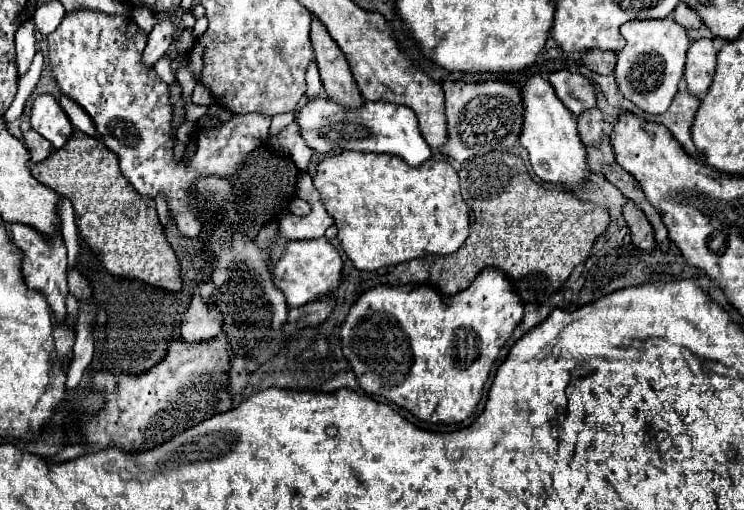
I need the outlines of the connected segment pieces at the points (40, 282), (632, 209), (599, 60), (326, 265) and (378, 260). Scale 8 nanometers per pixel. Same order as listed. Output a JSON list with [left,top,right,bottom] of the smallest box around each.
[[11,223,69,321],[623,201,655,251],[583,49,615,75],[273,237,343,307],[313,151,469,271]]

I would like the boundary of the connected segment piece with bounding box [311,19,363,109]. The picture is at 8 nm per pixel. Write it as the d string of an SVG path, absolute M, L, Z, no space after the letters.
M317 19L311 21L311 43L313 43L313 53L315 53L317 67L319 67L321 83L329 99L345 107L353 107L353 109L359 107L363 99L351 75L349 63L343 51L339 49L339 45L331 39L327 29L319 25Z

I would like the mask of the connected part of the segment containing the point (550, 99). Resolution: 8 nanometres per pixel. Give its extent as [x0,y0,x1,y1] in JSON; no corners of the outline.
[519,91,589,185]

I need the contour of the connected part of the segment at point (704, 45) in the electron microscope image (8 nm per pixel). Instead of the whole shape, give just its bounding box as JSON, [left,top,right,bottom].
[685,39,717,97]

